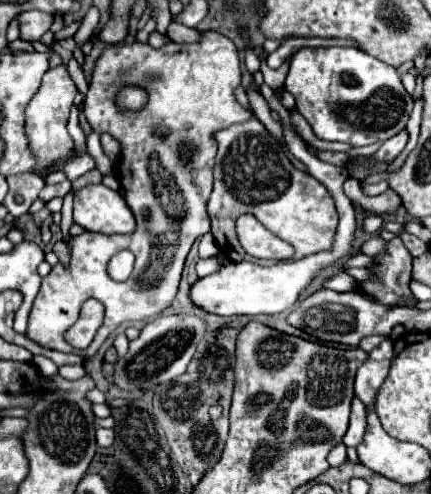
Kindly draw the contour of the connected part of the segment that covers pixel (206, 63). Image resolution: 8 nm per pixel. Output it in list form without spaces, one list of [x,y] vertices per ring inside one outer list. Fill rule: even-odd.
[[[215,30],[201,32],[201,40],[193,44],[169,42],[163,48],[151,48],[149,44],[135,42],[135,44],[111,46],[99,56],[95,70],[93,70],[93,80],[89,84],[83,114],[95,132],[99,134],[109,132],[121,142],[123,150],[121,150],[121,162],[119,162],[119,180],[127,192],[125,200],[137,220],[137,228],[131,234],[119,234],[119,236],[83,232],[81,236],[69,238],[69,244],[73,250],[71,262],[69,266],[61,266],[61,264],[53,266],[49,276],[45,276],[41,290],[33,302],[31,314],[29,314],[29,324],[25,332],[29,340],[37,342],[39,346],[51,348],[51,350],[73,352],[73,354],[83,354],[91,358],[99,350],[99,346],[105,342],[105,338],[121,322],[153,318],[161,314],[173,302],[177,288],[179,288],[185,258],[195,238],[209,232],[209,214],[205,206],[207,206],[207,200],[213,188],[213,164],[215,164],[215,154],[217,154],[215,134],[235,122],[245,122],[251,118],[251,112],[245,110],[235,100],[235,86],[239,84],[241,84],[241,66],[239,66],[237,48],[227,36]],[[125,86],[141,86],[147,90],[149,98],[141,110],[133,112],[133,110],[123,110],[117,106],[115,102],[117,92],[123,90]],[[159,124],[171,130],[169,138],[155,136],[153,130]],[[119,250],[131,250],[135,254],[135,268],[127,282],[115,282],[107,276],[107,262]],[[89,298],[97,298],[99,302],[103,302],[105,320],[103,320],[103,326],[97,330],[95,340],[89,344],[89,348],[81,352],[65,340],[65,332],[71,324],[77,322],[81,304]]]

